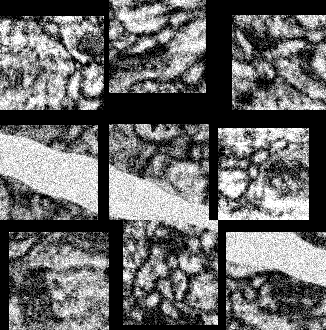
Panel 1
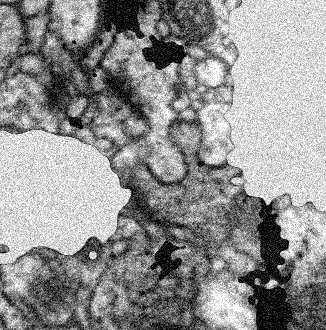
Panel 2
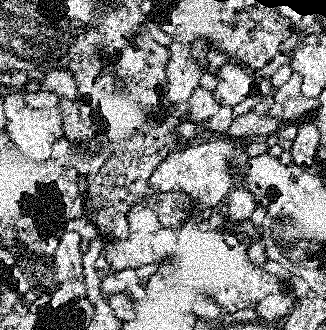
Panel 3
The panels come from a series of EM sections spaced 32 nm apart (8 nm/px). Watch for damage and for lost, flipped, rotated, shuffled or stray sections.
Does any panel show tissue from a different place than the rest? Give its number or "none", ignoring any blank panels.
none

